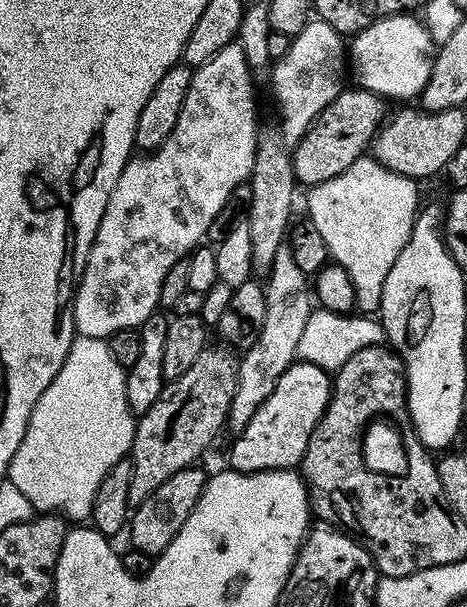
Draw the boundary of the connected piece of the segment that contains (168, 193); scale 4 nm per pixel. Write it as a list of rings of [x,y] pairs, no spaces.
[[[238,43],[221,47],[221,51],[217,51],[217,55],[213,55],[213,59],[209,59],[209,63],[198,66],[192,72],[189,95],[185,95],[181,115],[177,115],[177,127],[173,127],[173,131],[169,131],[169,139],[165,139],[165,143],[161,143],[157,149],[132,156],[121,171],[121,175],[117,179],[117,187],[113,187],[113,195],[109,195],[109,203],[105,203],[105,215],[101,215],[97,235],[93,239],[91,248],[86,252],[87,261],[82,265],[77,277],[73,304],[75,306],[75,332],[78,336],[106,339],[112,333],[122,329],[138,329],[145,319],[149,319],[149,315],[160,308],[159,296],[161,295],[161,283],[165,283],[165,275],[169,275],[169,271],[177,262],[184,260],[188,254],[199,248],[207,236],[209,223],[213,223],[213,219],[217,219],[217,211],[221,211],[221,207],[225,207],[229,195],[233,195],[235,188],[250,178],[261,136],[259,117],[255,114],[255,85],[251,82],[251,77],[253,77],[253,70],[247,66],[243,48]]]

